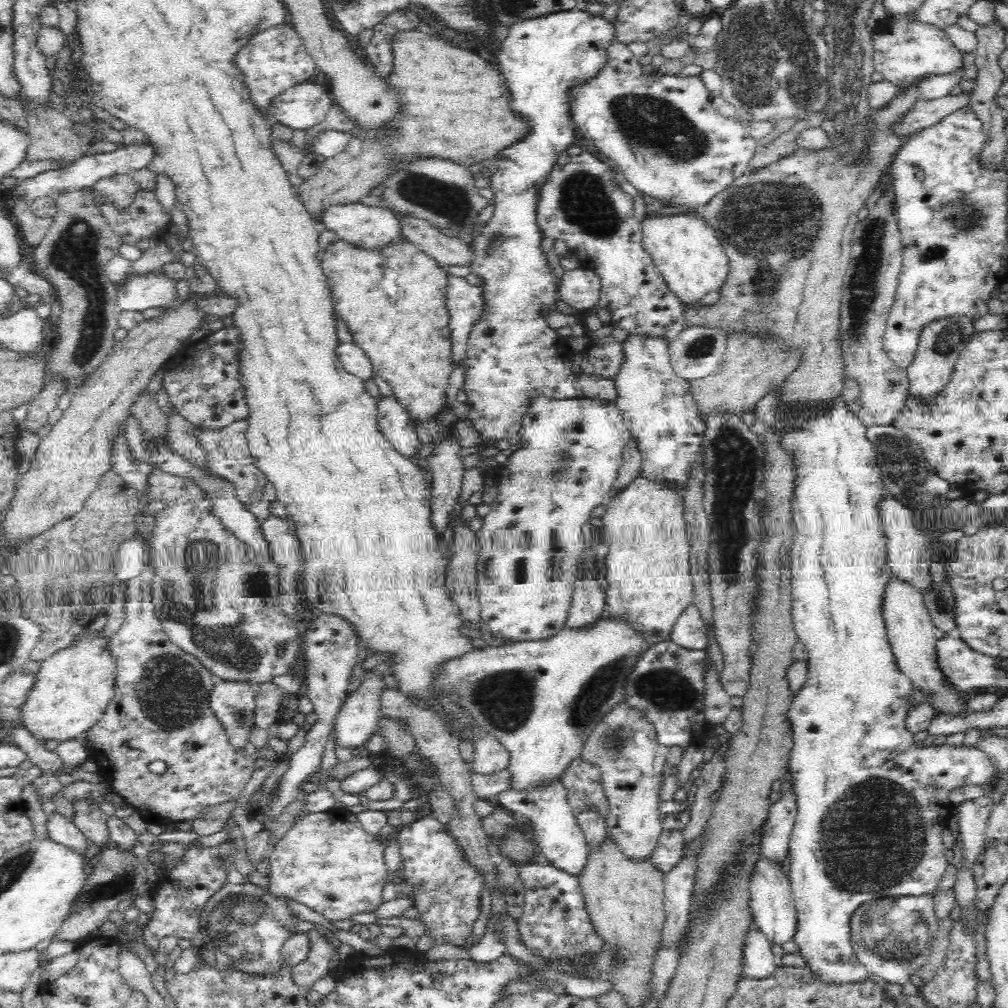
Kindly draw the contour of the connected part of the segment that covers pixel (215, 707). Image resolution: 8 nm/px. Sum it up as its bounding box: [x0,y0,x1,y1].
[209,678,262,753]

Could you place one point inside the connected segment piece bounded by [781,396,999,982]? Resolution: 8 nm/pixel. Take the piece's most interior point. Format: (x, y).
(871, 804)

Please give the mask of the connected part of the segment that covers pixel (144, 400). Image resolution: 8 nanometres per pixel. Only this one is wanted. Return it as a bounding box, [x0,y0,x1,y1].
[130,388,167,439]

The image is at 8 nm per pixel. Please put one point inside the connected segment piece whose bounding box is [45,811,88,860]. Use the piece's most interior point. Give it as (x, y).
(63, 831)

